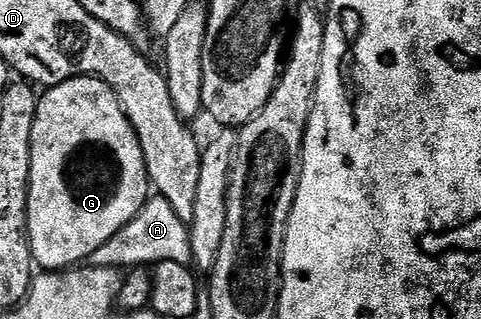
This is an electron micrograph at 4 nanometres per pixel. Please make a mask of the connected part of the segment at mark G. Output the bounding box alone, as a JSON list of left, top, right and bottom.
[26,75,151,273]

